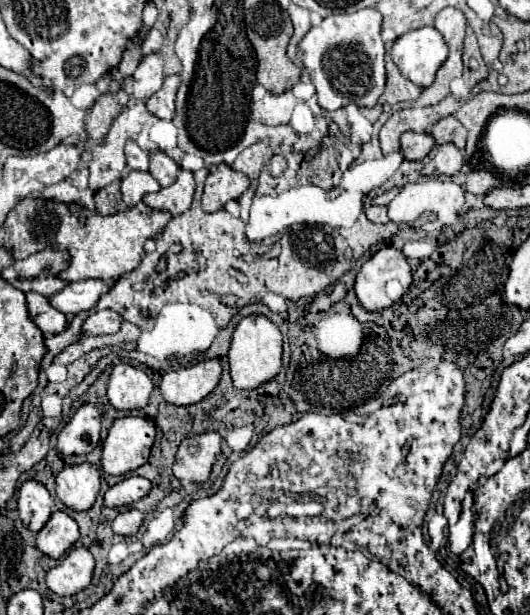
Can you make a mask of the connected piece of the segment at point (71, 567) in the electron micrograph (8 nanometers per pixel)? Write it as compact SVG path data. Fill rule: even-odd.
M74 547L66 559L46 573L46 585L56 595L76 595L90 585L94 571L94 557L86 547Z

